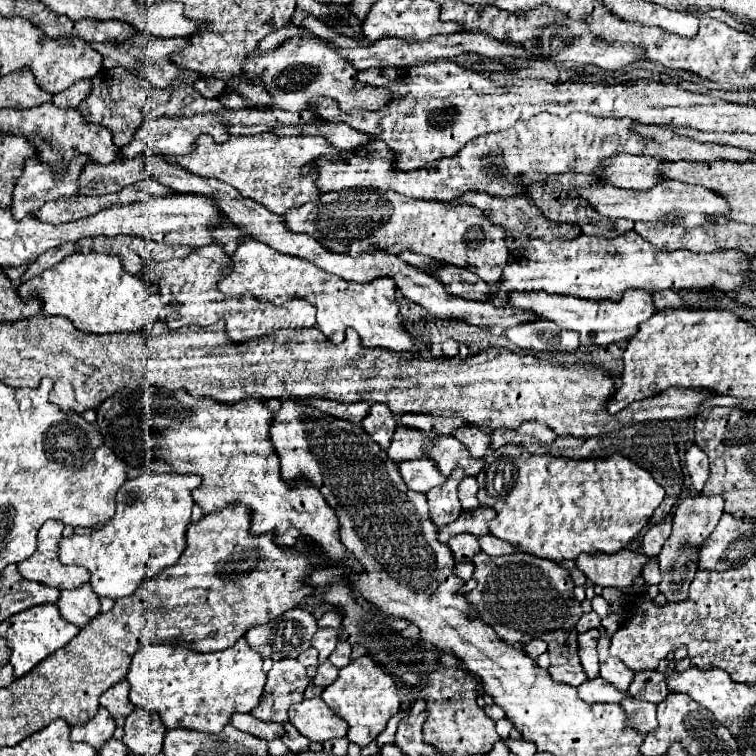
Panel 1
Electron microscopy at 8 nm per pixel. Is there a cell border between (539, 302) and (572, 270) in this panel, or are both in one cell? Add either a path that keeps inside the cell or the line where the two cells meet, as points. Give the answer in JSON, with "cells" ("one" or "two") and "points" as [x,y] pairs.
{"cells":"two","points":[[510,306],[510,294],[524,294],[524,292],[529,291],[570,295],[581,299],[594,300],[594,302],[617,302],[618,300]]}

